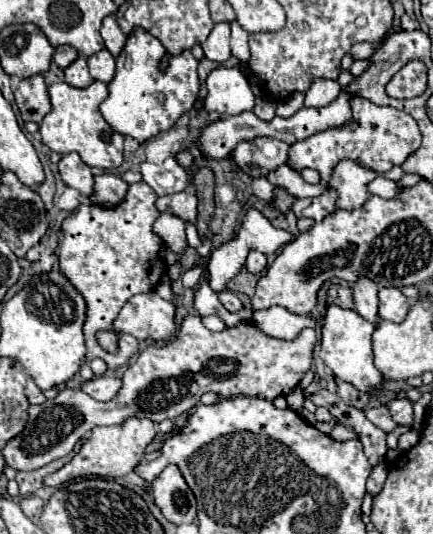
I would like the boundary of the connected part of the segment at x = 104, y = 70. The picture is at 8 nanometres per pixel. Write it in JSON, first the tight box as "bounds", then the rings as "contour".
{"bounds":[87,49,115,83],"contour":[[[101,49],[99,53],[91,55],[87,61],[89,61],[89,71],[91,71],[93,79],[103,81],[103,83],[109,83],[113,79],[113,75],[115,75],[115,57],[107,49]]]}

